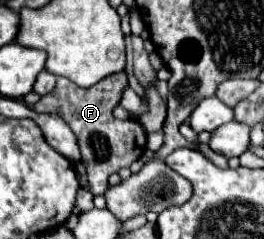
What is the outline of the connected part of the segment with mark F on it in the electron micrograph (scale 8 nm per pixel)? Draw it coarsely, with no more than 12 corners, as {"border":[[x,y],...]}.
{"border":[[127,75],[81,89],[57,77],[33,105],[77,135],[93,195],[145,151],[145,129],[117,121]]}

